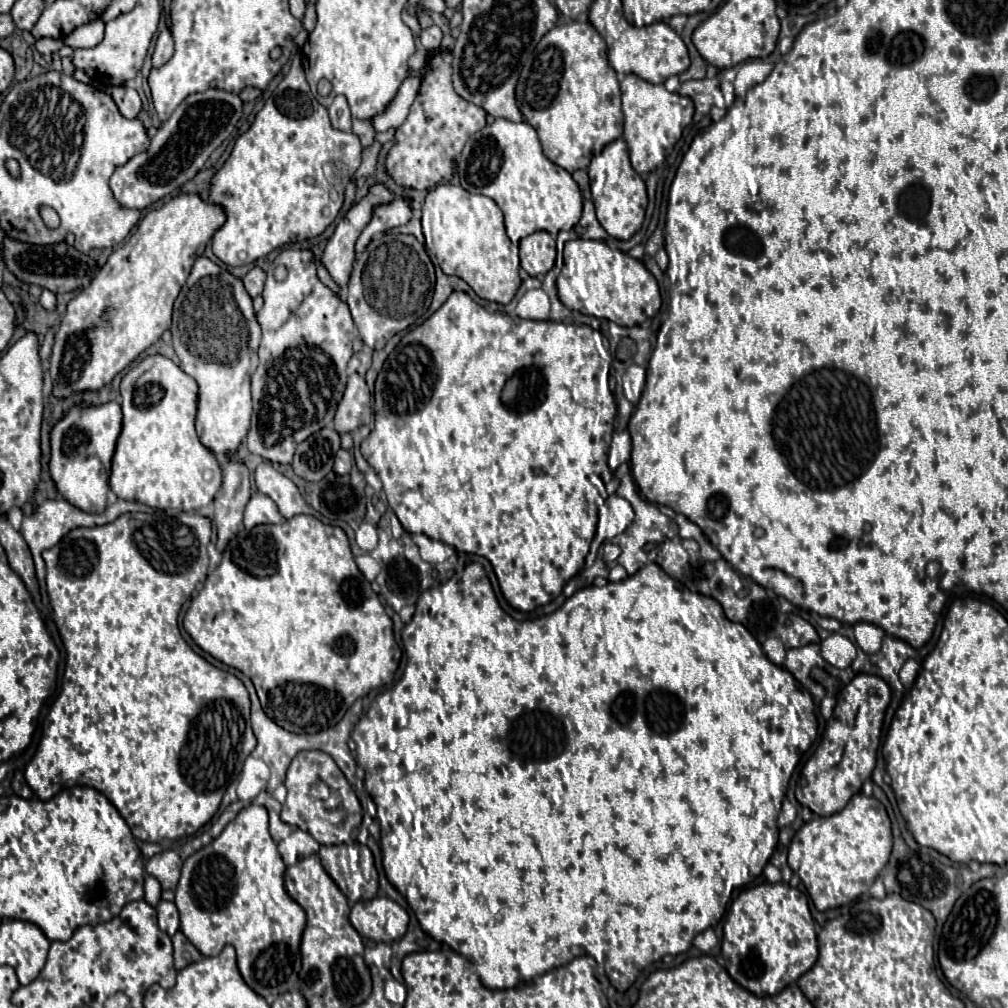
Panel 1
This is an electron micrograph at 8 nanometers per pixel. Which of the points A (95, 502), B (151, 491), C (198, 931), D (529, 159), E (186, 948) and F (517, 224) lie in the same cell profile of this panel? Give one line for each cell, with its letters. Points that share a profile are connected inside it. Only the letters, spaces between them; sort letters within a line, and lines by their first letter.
A
B
C
D F
E

